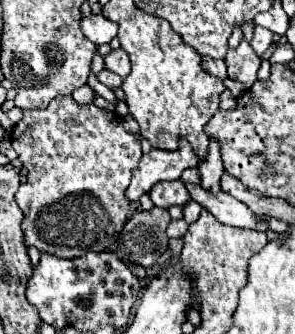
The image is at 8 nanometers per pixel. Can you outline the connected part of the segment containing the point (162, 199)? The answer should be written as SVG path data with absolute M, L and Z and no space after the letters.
M180 179L174 183L166 183L166 181L156 183L150 191L150 197L156 207L164 207L164 209L172 205L186 205L190 201L190 193Z

